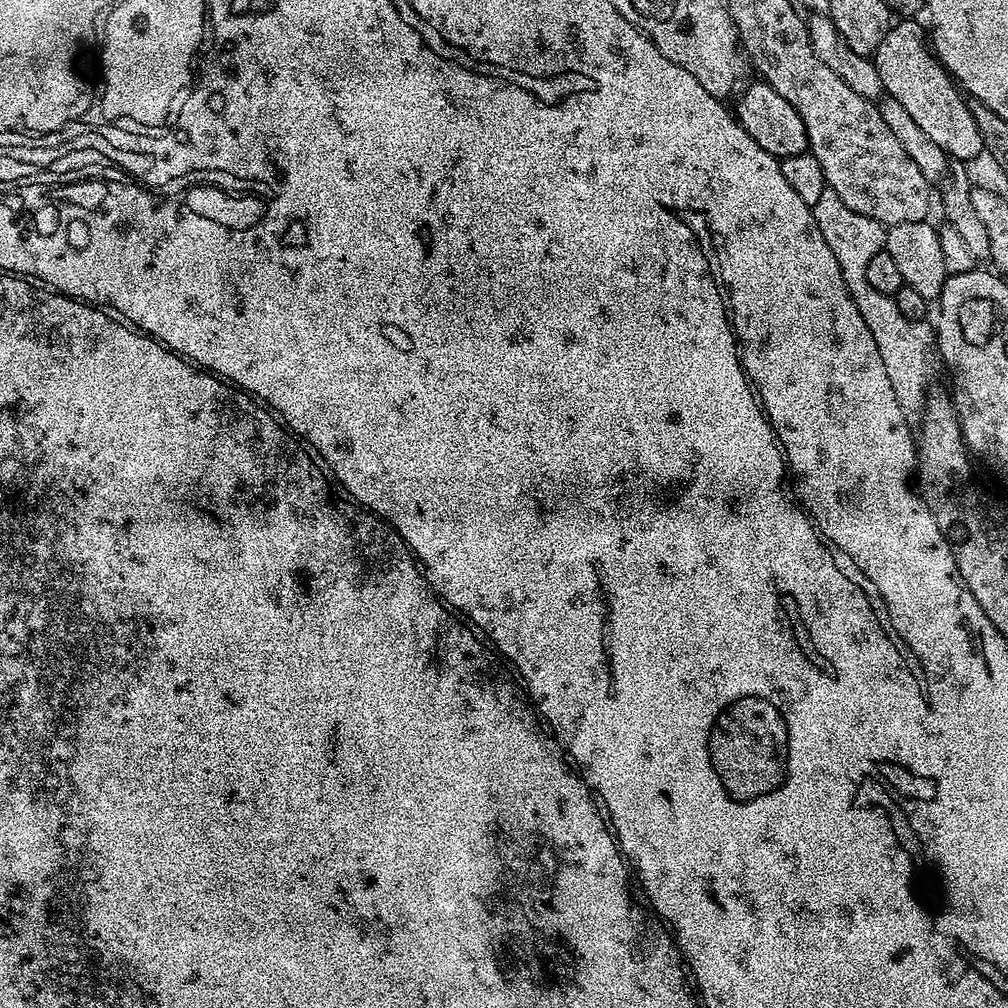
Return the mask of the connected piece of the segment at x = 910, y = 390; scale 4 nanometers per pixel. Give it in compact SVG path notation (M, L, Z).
M832 188L822 190L818 202L810 207L814 222L818 222L818 230L822 230L822 238L826 238L826 246L830 246L834 258L838 258L838 270L842 270L848 293L854 298L854 306L858 306L858 314L862 314L862 322L866 322L874 342L878 342L878 354L882 354L882 366L890 378L894 398L898 398L898 406L902 406L902 414L909 422L919 421L929 391L928 351L934 348L934 328L927 319L906 318L906 314L898 310L895 296L878 294L878 290L866 282L866 265L870 258L886 248L885 225L874 218L866 218L866 214L850 210L850 206L846 206Z

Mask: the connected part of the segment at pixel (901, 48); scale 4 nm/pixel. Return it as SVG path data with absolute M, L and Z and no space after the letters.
M904 18L899 22L893 23L889 27L887 34L878 42L878 50L874 54L874 61L881 78L883 91L894 102L898 102L914 118L915 124L918 125L936 143L942 146L942 150L953 160L965 161L974 157L979 151L984 150L982 137L978 134L978 127L974 122L974 117L967 108L966 96L958 87L952 75L947 68L936 59L936 53L930 47L926 39L926 28L919 24L919 19Z

